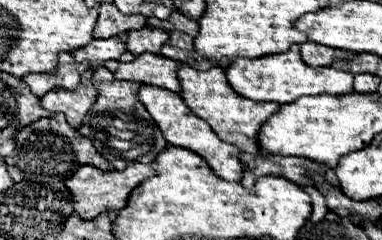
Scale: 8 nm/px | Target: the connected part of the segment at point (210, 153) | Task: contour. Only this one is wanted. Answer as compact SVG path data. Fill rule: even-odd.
M141 86L139 88L139 100L149 108L153 120L159 124L165 140L171 144L171 146L179 146L179 148L187 148L199 156L203 156L211 170L221 176L223 180L227 182L241 182L243 178L243 164L239 160L239 154L241 150L237 150L237 146L229 144L229 142L223 142L213 130L209 124L205 124L205 120L201 120L199 116L195 116L193 112L189 112L185 100L171 92L171 90L165 90L165 88L159 88L159 86Z

